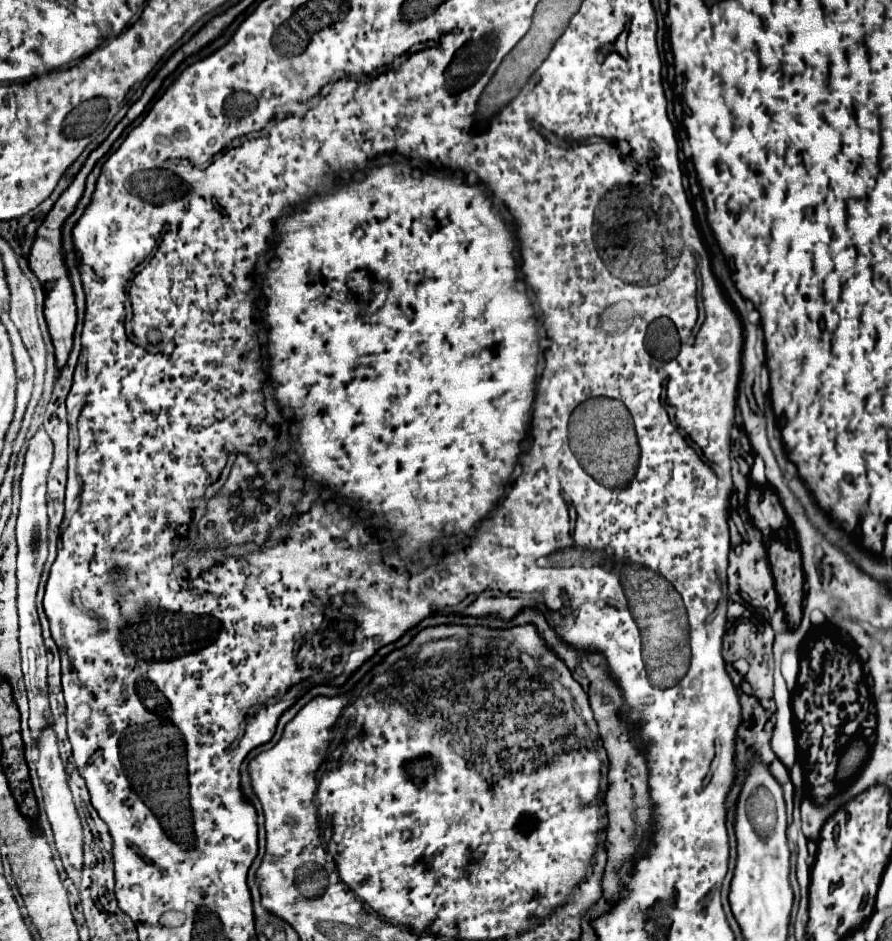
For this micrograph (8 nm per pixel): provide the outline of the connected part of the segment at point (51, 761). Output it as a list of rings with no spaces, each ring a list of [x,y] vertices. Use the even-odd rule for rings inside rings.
[[[47,725],[47,729],[43,729],[43,737],[39,737],[39,741],[35,745],[37,745],[37,751],[39,751],[37,775],[39,775],[39,783],[41,783],[41,789],[43,789],[45,813],[49,817],[51,827],[53,827],[55,845],[57,845],[57,851],[61,855],[61,861],[63,861],[63,867],[65,867],[67,875],[73,879],[75,885],[79,885],[79,873],[81,873],[81,867],[83,867],[83,835],[81,835],[79,815],[77,815],[75,803],[71,799],[71,791],[67,787],[65,769],[63,769],[63,763],[59,759],[57,737],[55,737],[55,731],[53,731],[53,725]]]

